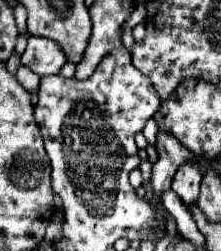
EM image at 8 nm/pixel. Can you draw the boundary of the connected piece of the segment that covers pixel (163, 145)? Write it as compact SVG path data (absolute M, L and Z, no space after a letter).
M159 133L157 135L157 153L159 159L153 165L153 177L151 177L151 187L155 193L171 189L171 177L173 173L185 165L185 163L199 163L199 159L189 153L189 149L183 149L175 137L169 133Z

